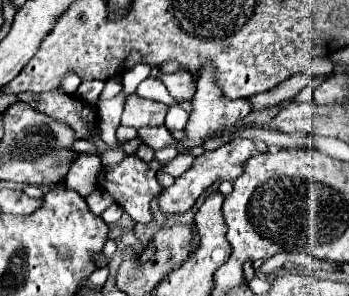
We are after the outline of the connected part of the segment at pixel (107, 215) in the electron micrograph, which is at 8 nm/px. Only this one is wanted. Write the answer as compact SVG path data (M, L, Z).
M114 203L103 212L101 217L106 224L112 224L118 221L123 213L124 213L123 207L117 205L117 203Z

